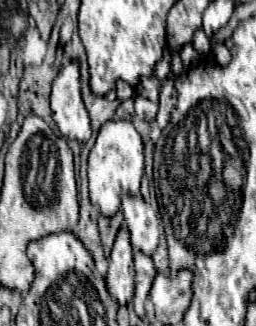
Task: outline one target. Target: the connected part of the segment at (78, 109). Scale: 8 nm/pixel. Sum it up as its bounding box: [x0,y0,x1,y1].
[50,61,92,143]

